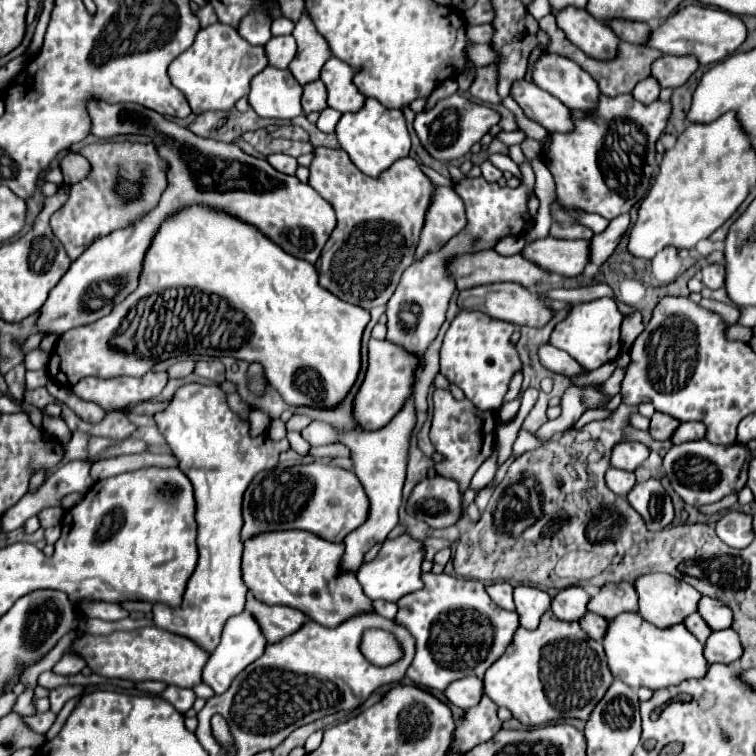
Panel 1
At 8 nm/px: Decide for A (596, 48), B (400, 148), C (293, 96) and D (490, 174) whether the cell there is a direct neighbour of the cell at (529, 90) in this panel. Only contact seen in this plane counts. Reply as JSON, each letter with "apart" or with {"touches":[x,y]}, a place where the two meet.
{"A":"apart","B":"apart","C":"apart","D":"apart"}

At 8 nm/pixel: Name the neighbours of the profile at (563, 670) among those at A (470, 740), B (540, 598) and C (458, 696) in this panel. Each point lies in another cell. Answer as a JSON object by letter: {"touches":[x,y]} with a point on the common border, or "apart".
{"A":{"touches":[491,700]},"B":{"touches":[537,625]},"C":{"touches":[484,686]}}

